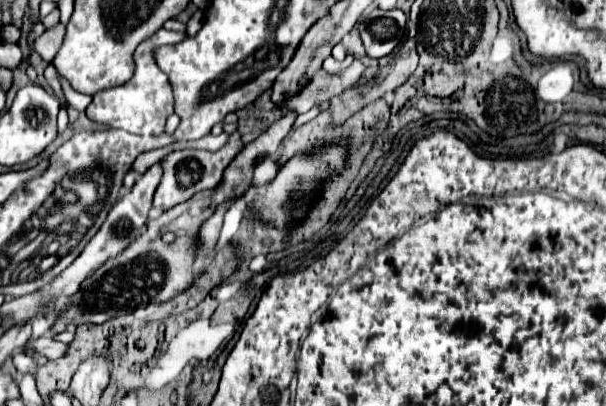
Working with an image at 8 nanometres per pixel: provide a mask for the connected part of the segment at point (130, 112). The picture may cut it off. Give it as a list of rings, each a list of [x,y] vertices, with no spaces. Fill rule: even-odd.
[[[160,30],[152,38],[144,40],[134,54],[136,70],[134,76],[116,88],[102,90],[92,96],[92,104],[86,108],[86,116],[94,122],[106,124],[110,128],[122,128],[132,134],[148,134],[148,136],[158,136],[164,132],[166,118],[174,112],[174,96],[172,96],[172,86],[168,82],[168,76],[158,68],[154,62],[154,48],[166,46],[166,44],[176,44],[184,40],[186,36],[180,32],[170,32],[170,30]]]

